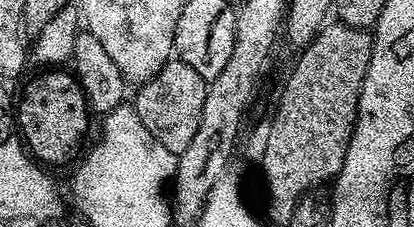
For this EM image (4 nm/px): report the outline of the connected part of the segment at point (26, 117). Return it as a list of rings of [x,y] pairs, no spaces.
[[[48,69],[46,73],[29,81],[24,89],[24,93],[16,107],[17,128],[24,137],[23,142],[29,151],[29,154],[41,164],[60,165],[68,162],[78,151],[82,139],[88,129],[88,115],[90,108],[84,91],[80,87],[79,80],[71,72],[64,72],[64,69]]]

